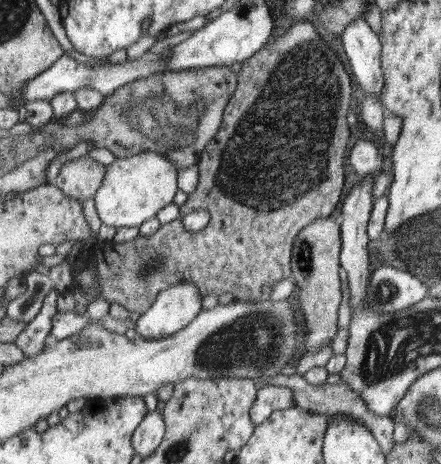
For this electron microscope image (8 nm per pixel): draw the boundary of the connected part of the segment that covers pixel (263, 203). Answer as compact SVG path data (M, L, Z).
M311 18L297 21L277 41L267 45L264 49L257 51L257 54L242 62L242 70L237 72L237 79L239 79L239 75L241 75L241 81L243 81L243 89L237 90L237 93L233 94L232 101L228 103L224 113L223 125L221 125L215 137L212 138L212 141L204 148L204 162L199 169L197 188L188 194L188 200L179 206L181 218L200 208L209 211L209 215L212 215L212 217L207 226L197 233L188 232L183 227L181 218L177 218L168 224L161 225L154 235L147 237L138 235L133 240L135 251L127 254L125 254L127 247L123 244L116 245L113 241L98 241L92 249L92 269L98 276L99 289L93 291L93 289L79 286L78 282L75 282L69 289L71 293L71 289L80 288L87 294L89 302L97 298L103 298L109 304L117 303L128 311L143 314L153 306L153 303L157 302L162 291L169 289L169 287L189 283L196 284L200 288L201 297L205 299L209 299L209 295L233 295L235 299L240 300L240 303L253 304L254 301L265 299L265 291L269 291L269 285L277 284L279 281L293 276L291 265L293 247L296 247L296 239L305 227L313 223L315 219L329 219L329 217L337 219L337 223L343 222L341 207L347 195L363 179L363 176L358 175L349 163L349 153L354 146L349 146L349 139L353 139L355 132L359 135L363 127L360 127L358 123L355 126L353 126L353 123L349 123L349 112L353 112L353 91L357 91L357 83L353 83L353 75L349 75L349 67L345 67L345 63L341 63L341 55L337 55L337 51L333 51L333 43L329 43L329 39L325 39L325 35L321 35L321 31L317 31L317 25Z

